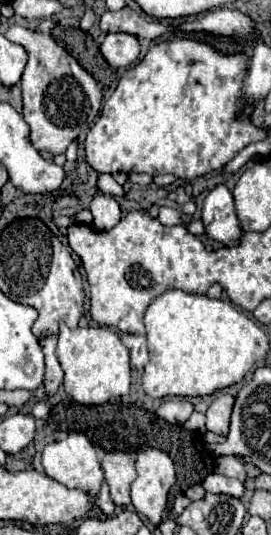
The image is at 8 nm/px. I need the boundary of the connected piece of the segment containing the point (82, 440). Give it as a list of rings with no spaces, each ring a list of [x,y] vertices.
[[[70,433],[64,441],[46,445],[42,451],[42,467],[44,467],[44,473],[54,481],[72,489],[84,489],[88,493],[98,493],[100,483],[104,481],[104,473],[96,457],[96,449],[84,433]]]

